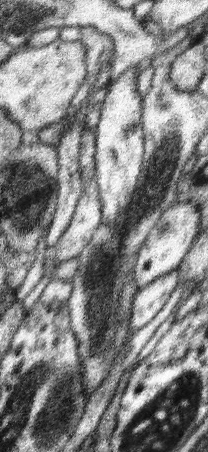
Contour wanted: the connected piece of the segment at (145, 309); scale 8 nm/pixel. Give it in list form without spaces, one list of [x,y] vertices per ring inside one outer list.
[[[174,269],[162,277],[157,277],[136,292],[131,303],[131,314],[129,317],[129,326],[136,332],[142,329],[152,318],[162,309],[170,297],[170,293],[176,289],[179,281],[179,271]]]

